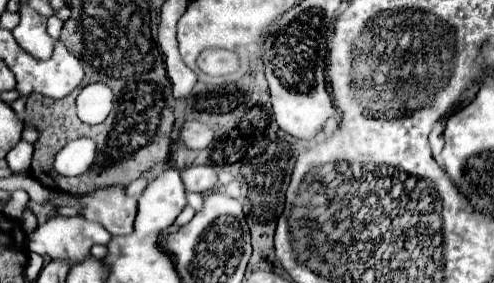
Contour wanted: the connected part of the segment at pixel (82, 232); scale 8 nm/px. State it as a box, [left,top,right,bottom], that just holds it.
[27,215,111,267]

